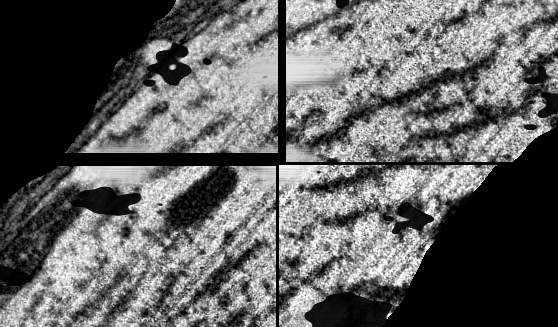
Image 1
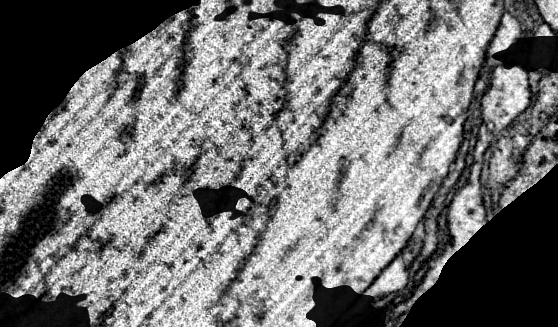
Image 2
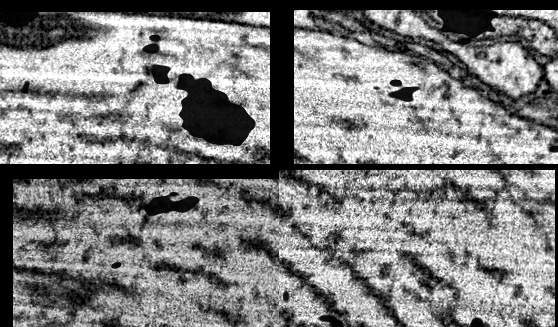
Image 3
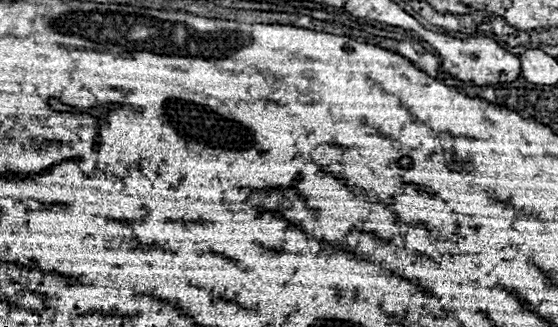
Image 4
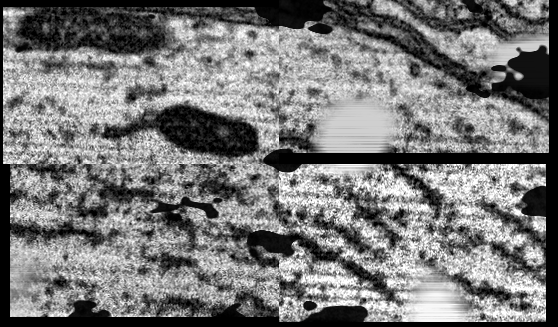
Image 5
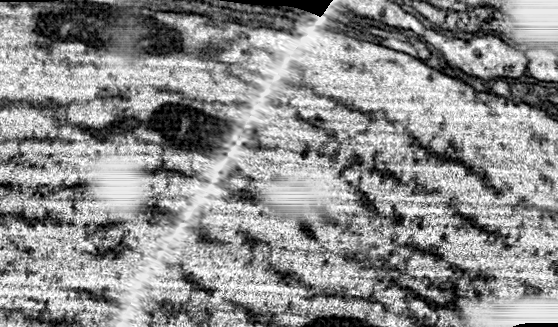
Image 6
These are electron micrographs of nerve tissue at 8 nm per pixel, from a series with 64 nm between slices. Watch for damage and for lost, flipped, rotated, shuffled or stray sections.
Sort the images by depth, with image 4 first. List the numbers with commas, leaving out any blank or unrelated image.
4, 6, 5, 1, 3, 2

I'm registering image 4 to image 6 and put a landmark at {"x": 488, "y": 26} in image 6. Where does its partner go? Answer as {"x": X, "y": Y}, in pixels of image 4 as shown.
{"x": 486, "y": 28}

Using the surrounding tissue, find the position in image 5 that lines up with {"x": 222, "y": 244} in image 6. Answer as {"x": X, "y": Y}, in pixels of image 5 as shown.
{"x": 230, "y": 243}

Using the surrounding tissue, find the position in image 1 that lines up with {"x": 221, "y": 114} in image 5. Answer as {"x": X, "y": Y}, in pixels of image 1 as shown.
{"x": 194, "y": 178}

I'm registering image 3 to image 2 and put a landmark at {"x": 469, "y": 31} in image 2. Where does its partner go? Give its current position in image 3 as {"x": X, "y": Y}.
{"x": 520, "y": 140}

